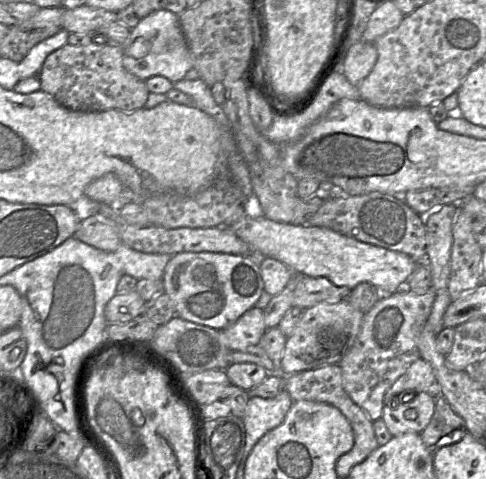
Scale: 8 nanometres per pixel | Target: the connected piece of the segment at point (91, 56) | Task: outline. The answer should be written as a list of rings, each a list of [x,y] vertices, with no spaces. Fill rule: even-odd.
[[[103,37],[95,38],[90,45],[66,44],[49,54],[38,75],[41,90],[74,111],[133,112],[143,108],[150,94],[146,82],[126,70],[123,65],[122,46],[105,41]]]

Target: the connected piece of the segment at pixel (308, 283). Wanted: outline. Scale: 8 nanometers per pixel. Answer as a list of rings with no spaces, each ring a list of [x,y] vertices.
[[[301,277],[293,294],[293,307],[308,309],[320,302],[347,300],[351,289],[337,286],[325,277]]]

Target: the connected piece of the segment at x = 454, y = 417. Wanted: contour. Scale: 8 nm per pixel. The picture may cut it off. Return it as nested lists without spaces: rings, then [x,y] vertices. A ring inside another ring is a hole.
[[[440,395],[435,401],[435,411],[429,424],[420,434],[425,447],[434,454],[440,447],[460,440],[466,432],[463,418]]]

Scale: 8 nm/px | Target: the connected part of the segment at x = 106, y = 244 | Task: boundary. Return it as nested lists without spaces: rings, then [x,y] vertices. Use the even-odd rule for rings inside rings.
[[[98,215],[80,221],[74,237],[105,252],[114,252],[122,246],[116,230]]]

